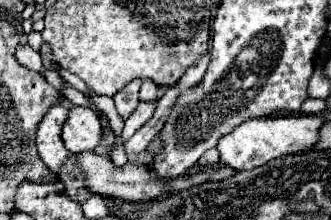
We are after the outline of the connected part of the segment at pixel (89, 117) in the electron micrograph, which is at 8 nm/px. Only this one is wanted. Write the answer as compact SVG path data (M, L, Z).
M72 107L62 131L64 145L70 153L94 151L102 139L102 121L90 107Z

